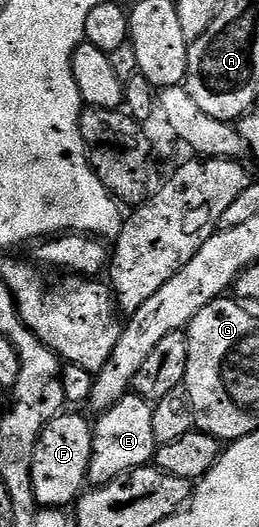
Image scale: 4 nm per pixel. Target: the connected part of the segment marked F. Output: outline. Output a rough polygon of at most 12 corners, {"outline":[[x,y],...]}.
{"outline":[[62,412],[35,444],[41,508],[69,508],[87,486],[93,426]]}

